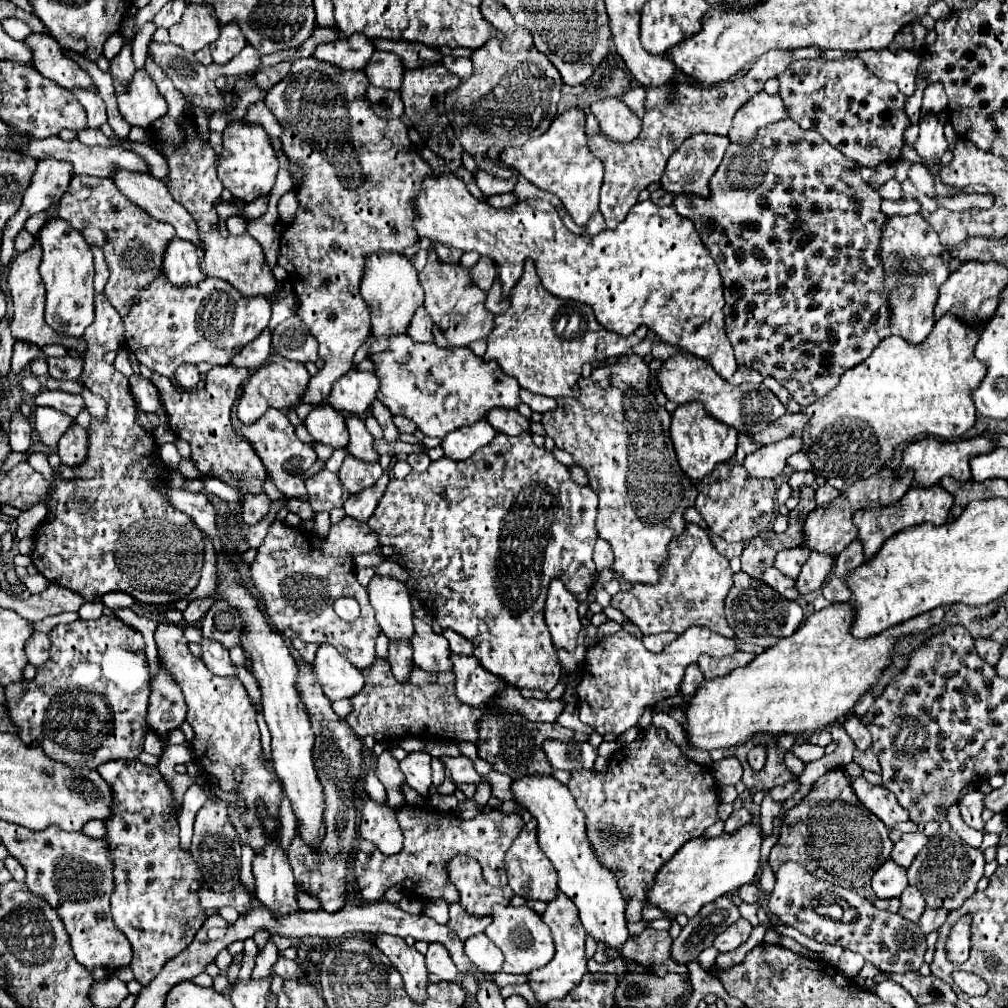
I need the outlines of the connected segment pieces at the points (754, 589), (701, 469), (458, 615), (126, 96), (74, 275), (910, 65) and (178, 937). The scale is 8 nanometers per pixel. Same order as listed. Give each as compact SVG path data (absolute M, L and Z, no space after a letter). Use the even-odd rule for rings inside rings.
M740 571L734 573L734 585L726 597L726 621L734 629L736 637L766 649L772 647L778 639L792 635L804 621L804 613L798 603L784 599L762 579L754 579Z
M696 401L680 405L672 413L670 437L672 437L674 449L676 449L676 457L680 461L680 467L692 481L700 481L706 473L710 473L710 469L714 469L714 465L728 461L734 455L736 435L738 435L738 431L734 427L722 425L722 421L716 421L714 417L710 417L702 409L702 405Z
M498 433L490 445L478 449L478 453L474 453L474 457L468 457L466 461L454 461L454 459L442 457L438 461L432 461L424 473L412 471L406 479L392 479L386 493L382 495L376 511L374 511L374 517L370 517L368 525L378 535L382 545L392 545L398 549L398 553L402 553L402 557L398 557L398 563L412 569L412 575L406 583L408 589L414 589L414 587L418 589L424 603L434 611L440 627L454 629L462 637L474 641L474 657L480 659L480 665L486 671L502 677L510 685L518 685L518 687L526 687L526 689L540 689L540 691L548 693L560 679L560 661L558 661L556 649L552 645L550 633L548 633L544 617L542 617L542 609L544 609L544 601L546 601L546 593L548 593L548 583L552 577L560 577L564 581L566 589L574 595L592 589L594 579L596 579L592 551L594 551L594 543L598 539L598 533L594 527L596 505L598 505L598 501L594 497L594 491L590 487L576 485L572 481L566 465L556 461L548 449L536 447L530 439L530 433L520 433L514 437Z
M138 69L128 85L114 81L118 109L130 125L148 129L152 121L166 115L166 101L160 97L146 69Z
M50 217L38 233L44 257L40 263L40 275L46 285L46 323L62 333L72 337L82 337L84 329L94 321L94 263L92 251L84 241L82 233L74 231L70 223L62 217Z
M860 51L858 59L864 61L866 69L874 73L882 81L892 81L900 87L904 95L914 95L916 91L916 69L918 55L912 51Z
M138 759L130 761L108 761L102 763L98 769L100 777L110 785L114 795L114 805L110 817L104 819L106 827L106 843L110 849L110 857L114 863L114 893L110 897L112 917L118 929L128 937L132 945L132 971L134 979L146 987L164 967L166 961L182 953L186 945L194 939L194 921L196 931L204 923L204 909L198 903L196 889L202 883L200 869L192 855L180 851L178 847L178 819L172 815L172 789L162 779L160 771L156 767L142 765Z

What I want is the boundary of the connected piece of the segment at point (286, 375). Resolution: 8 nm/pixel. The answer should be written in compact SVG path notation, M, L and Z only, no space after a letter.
M274 353L270 355L270 359L256 369L256 373L252 373L252 377L248 379L248 383L244 385L242 397L238 401L238 419L242 423L254 423L268 407L276 407L276 409L288 409L298 405L298 397L302 395L302 389L306 389L306 381L310 379L304 363L298 361L288 361L286 357Z

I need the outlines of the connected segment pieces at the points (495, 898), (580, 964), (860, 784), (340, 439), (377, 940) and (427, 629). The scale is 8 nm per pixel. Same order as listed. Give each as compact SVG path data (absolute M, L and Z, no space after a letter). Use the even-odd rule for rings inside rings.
M456 855L446 865L450 881L460 893L460 905L474 915L490 915L492 905L510 905L514 891L506 887L492 887L484 881L478 861L468 855Z
M556 889L556 897L548 903L546 911L542 913L542 919L552 931L556 955L548 965L544 965L542 969L536 969L534 973L528 975L530 977L528 985L536 993L536 999L542 1005L546 1005L550 999L564 997L584 977L584 973L586 973L586 955L584 955L586 933L582 933L582 925L578 921L578 911L574 909L574 903L560 889Z
M862 777L860 779L850 779L850 783L852 783L852 789L856 791L860 803L868 811L872 811L886 827L894 827L896 823L910 819L906 809L900 807L894 793L890 793L886 787L876 787Z
M322 403L314 407L306 417L306 429L318 443L328 443L330 447L346 447L348 441L348 429L346 429L346 417L332 409L330 405Z
M386 933L374 935L374 945L382 953L386 953L392 965L402 973L406 993L410 993L414 1001L422 1001L426 997L426 981L428 981L424 955L418 953L414 947L408 947L402 937Z
M414 617L414 635L410 637L412 645L412 661L420 669L448 671L450 669L450 647L444 635L434 633L434 629Z

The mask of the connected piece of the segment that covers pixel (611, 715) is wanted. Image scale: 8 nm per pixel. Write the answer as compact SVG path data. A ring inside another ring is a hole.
M702 627L686 629L682 635L678 635L676 641L666 645L660 653L648 651L640 639L632 637L626 631L618 631L610 637L604 637L586 651L584 663L592 681L580 681L576 687L580 721L584 725L594 727L600 735L622 735L630 727L638 725L646 707L656 705L658 701L678 693L684 669L690 663L696 663L700 653L724 657L734 651L736 643L732 639L726 639Z

